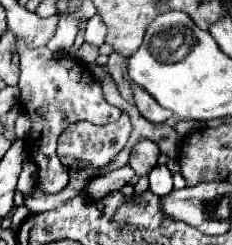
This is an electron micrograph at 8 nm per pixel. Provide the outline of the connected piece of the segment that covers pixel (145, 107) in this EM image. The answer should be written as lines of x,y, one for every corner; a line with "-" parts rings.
131,83
133,87
133,95
135,95
135,107
139,109
141,117
145,117
151,123
165,123
173,113
159,107
159,103
155,103
155,99
151,99
151,95
147,95
147,91
135,87
135,83

